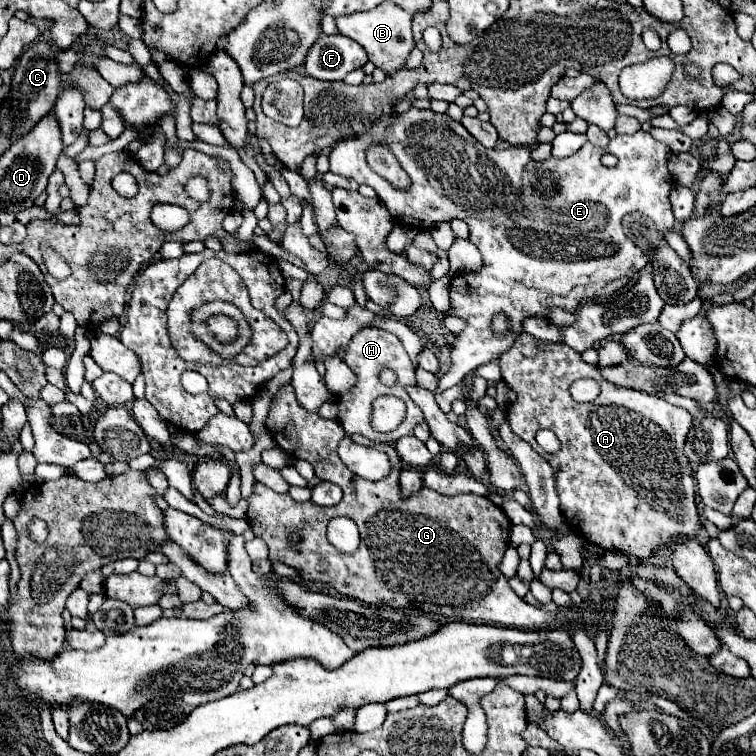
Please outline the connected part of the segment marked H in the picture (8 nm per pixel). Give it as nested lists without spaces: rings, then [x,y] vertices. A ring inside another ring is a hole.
[[[367,327],[367,329],[361,329],[351,341],[349,345],[345,347],[343,351],[343,361],[349,365],[349,369],[353,369],[353,373],[357,375],[357,383],[346,394],[337,398],[336,404],[339,409],[339,415],[337,415],[337,421],[341,423],[341,427],[345,429],[347,435],[351,433],[359,433],[359,435],[365,435],[367,439],[371,439],[373,443],[389,443],[393,445],[399,437],[403,435],[413,435],[413,427],[423,423],[425,417],[423,417],[423,411],[411,401],[409,393],[407,393],[407,387],[413,387],[417,385],[415,381],[415,367],[411,365],[411,359],[407,355],[407,351],[403,349],[401,341],[393,335],[393,333],[387,333],[383,329],[377,329],[377,327]],[[383,369],[391,369],[395,375],[397,375],[397,383],[393,387],[387,387],[387,385],[381,385],[379,381],[379,373]],[[381,395],[395,395],[395,397],[401,397],[407,405],[407,421],[405,421],[405,427],[397,427],[395,431],[391,431],[389,435],[377,435],[369,421],[371,421],[371,403],[381,397]]]

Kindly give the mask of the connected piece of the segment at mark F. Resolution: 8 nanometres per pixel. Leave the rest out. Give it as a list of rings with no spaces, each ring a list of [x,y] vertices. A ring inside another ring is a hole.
[[[321,35],[311,47],[305,69],[311,77],[323,81],[341,81],[349,71],[367,63],[365,49],[345,35]]]

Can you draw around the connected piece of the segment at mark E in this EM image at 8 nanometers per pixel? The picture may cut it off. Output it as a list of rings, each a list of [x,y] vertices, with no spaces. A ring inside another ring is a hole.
[[[411,107],[407,113],[391,113],[391,117],[377,119],[375,123],[371,123],[371,129],[367,129],[367,133],[339,141],[329,153],[329,171],[373,187],[395,221],[423,231],[435,223],[463,219],[471,229],[471,241],[479,247],[483,255],[481,271],[473,275],[457,275],[451,281],[451,315],[463,317],[467,321],[467,327],[457,335],[451,351],[451,369],[439,379],[433,395],[439,395],[445,389],[457,385],[473,369],[497,359],[503,351],[507,351],[519,331],[523,331],[521,321],[523,317],[527,317],[523,315],[523,311],[527,313],[529,309],[531,315],[545,317],[547,305],[551,303],[573,313],[579,303],[609,297],[617,289],[625,287],[629,279],[637,277],[637,273],[649,263],[649,253],[629,241],[629,237],[623,233],[623,215],[633,211],[647,215],[661,235],[675,227],[669,203],[673,177],[667,169],[671,147],[655,141],[651,133],[637,131],[633,135],[617,135],[605,149],[585,143],[575,155],[565,159],[557,159],[551,155],[545,161],[535,161],[531,157],[531,151],[535,147],[537,143],[529,147],[509,147],[505,151],[485,149],[481,143],[475,141],[471,133],[467,133],[467,129],[459,121],[453,121],[447,113],[435,113],[431,109],[421,111]],[[373,145],[383,145],[391,149],[401,167],[407,171],[407,175],[411,177],[411,189],[407,193],[391,187],[383,177],[371,171],[365,153]],[[603,153],[615,155],[619,163],[613,169],[605,169],[601,165]],[[495,313],[505,313],[509,317],[509,333],[493,333],[491,319]]]

